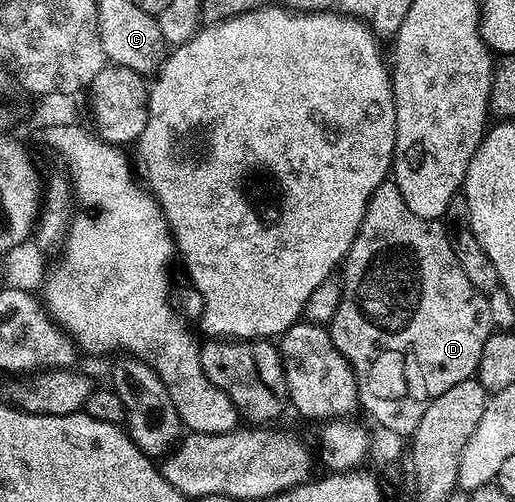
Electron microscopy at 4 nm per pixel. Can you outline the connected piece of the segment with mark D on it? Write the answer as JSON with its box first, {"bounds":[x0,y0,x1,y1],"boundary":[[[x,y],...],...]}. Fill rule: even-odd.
{"bounds":[329,181,493,437],"boundary":[[[385,181],[381,185],[377,185],[377,189],[373,189],[373,193],[367,202],[365,217],[361,221],[357,237],[351,242],[351,247],[347,250],[346,260],[342,264],[341,286],[343,296],[341,297],[341,305],[337,305],[337,313],[331,318],[329,324],[333,345],[337,345],[337,349],[349,361],[349,365],[355,374],[360,408],[364,412],[367,410],[376,424],[391,429],[394,433],[404,437],[409,437],[414,433],[417,424],[421,422],[425,409],[429,409],[429,405],[433,401],[437,401],[437,397],[441,397],[441,393],[453,389],[453,385],[472,378],[478,372],[481,353],[485,349],[485,341],[493,334],[487,295],[478,291],[469,281],[469,277],[465,277],[465,269],[461,269],[459,256],[453,246],[453,239],[451,243],[446,229],[442,227],[443,225],[438,219],[417,217],[417,213],[413,213],[413,209],[409,209],[409,205],[405,205],[405,197],[401,197],[401,189],[397,189],[395,182]]]}

